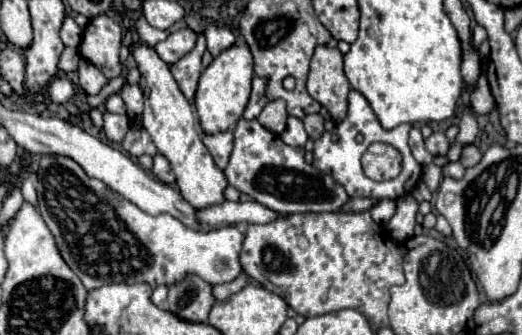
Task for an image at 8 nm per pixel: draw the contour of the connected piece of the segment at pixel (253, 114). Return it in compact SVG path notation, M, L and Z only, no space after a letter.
M261 76L253 78L253 90L251 90L251 98L249 98L249 104L245 108L243 118L257 118L259 116L259 112L267 104L265 86L267 86L267 78L261 78Z

